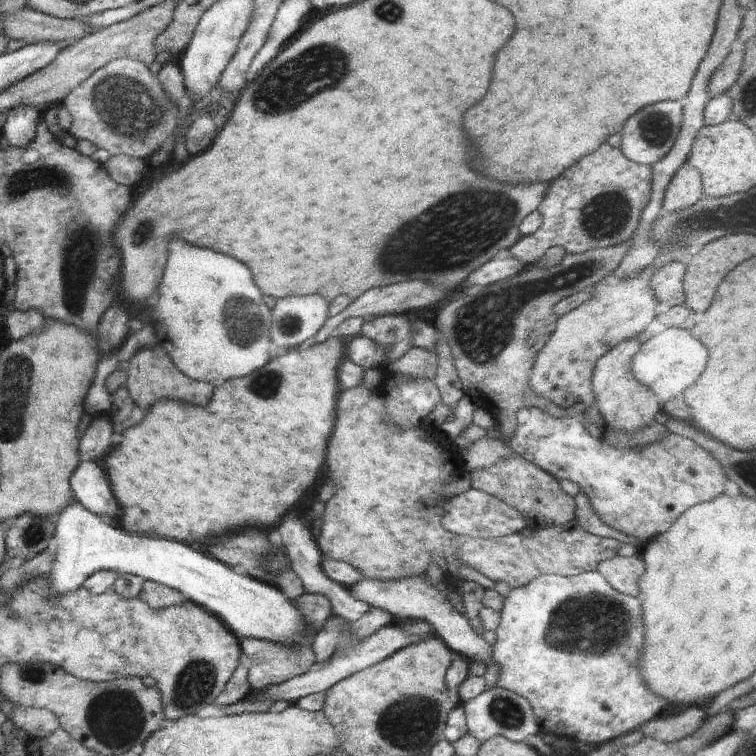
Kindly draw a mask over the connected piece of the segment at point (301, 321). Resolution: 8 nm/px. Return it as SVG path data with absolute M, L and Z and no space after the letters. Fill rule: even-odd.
M296 296L278 298L271 309L271 325L269 335L271 342L289 349L298 347L312 338L329 314L329 300L324 296Z

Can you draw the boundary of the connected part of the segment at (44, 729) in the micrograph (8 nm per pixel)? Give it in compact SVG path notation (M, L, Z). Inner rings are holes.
M14 706L9 718L26 732L29 739L47 737L59 727L56 714L45 708Z

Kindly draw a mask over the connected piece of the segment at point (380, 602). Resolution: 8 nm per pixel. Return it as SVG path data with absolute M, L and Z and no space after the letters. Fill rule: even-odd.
M426 573L417 577L406 577L398 581L381 581L362 577L361 581L344 588L357 601L365 602L369 607L388 611L396 623L413 620L428 621L434 627L434 635L442 639L450 650L470 661L477 660L486 665L486 672L484 672L483 677L488 689L494 687L500 681L498 679L500 679L501 670L493 657L493 653L488 649L489 644L476 633L466 614L460 613L449 603L446 597L447 591L438 590L428 580Z

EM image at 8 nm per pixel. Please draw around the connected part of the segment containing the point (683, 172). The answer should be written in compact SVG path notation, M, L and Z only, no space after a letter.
M686 161L674 173L666 187L662 210L663 214L676 212L694 204L703 194L701 174L697 168Z

